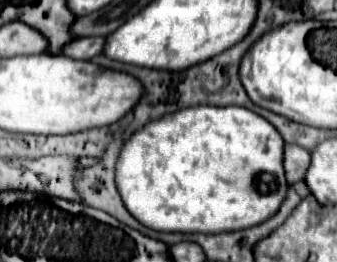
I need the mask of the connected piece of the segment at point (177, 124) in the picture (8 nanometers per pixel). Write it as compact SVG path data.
M197 105L197 107L189 107L189 109L181 109L173 115L165 115L157 121L151 121L149 125L145 125L143 129L139 129L131 139L125 141L119 161L117 161L117 187L119 193L123 197L123 203L127 207L127 211L145 227L153 229L153 231L169 231L169 233L225 233L225 231L241 231L241 229L249 229L253 225L259 225L263 221L267 221L269 217L273 217L281 203L287 197L287 189L289 183L285 179L285 171L281 165L281 157L283 157L283 147L285 141L283 137L277 133L277 129L273 125L269 125L269 121L261 119L261 115L245 109L245 107L207 107L207 105Z

